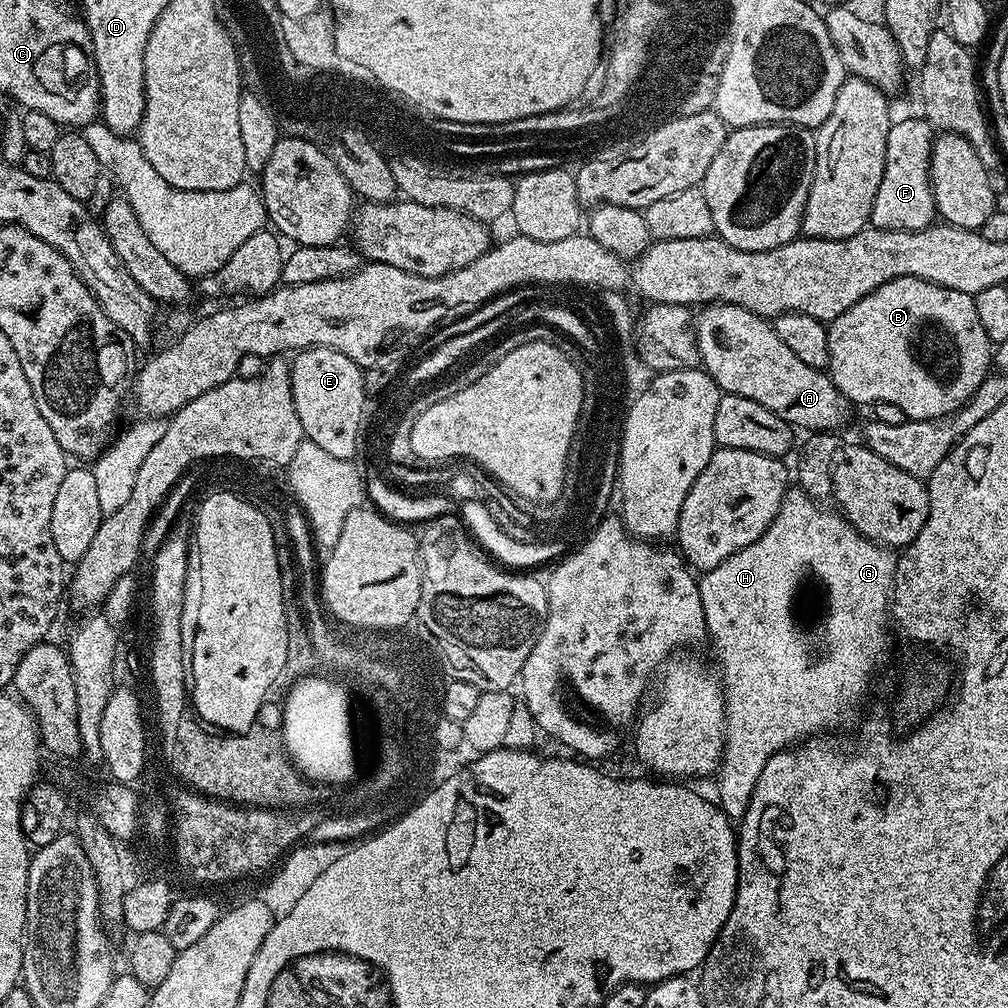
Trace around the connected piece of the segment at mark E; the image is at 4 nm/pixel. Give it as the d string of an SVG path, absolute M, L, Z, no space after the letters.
M305 348L297 351L290 360L292 374L292 393L294 394L294 410L298 410L298 422L302 422L302 430L307 439L313 440L322 450L334 454L334 458L352 460L356 447L361 447L358 422L364 410L364 375L360 365L354 363L346 354L338 354L338 350L329 348Z

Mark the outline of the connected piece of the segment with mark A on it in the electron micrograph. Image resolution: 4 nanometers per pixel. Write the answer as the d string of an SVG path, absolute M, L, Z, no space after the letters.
M709 304L701 307L696 320L696 340L700 350L700 363L708 377L720 387L721 393L742 398L754 398L766 410L778 414L791 424L793 429L809 428L809 433L840 430L848 420L850 401L834 386L831 375L827 371L811 368L778 338L775 327L757 312L746 310L733 304Z

